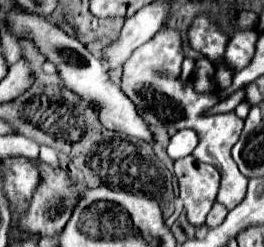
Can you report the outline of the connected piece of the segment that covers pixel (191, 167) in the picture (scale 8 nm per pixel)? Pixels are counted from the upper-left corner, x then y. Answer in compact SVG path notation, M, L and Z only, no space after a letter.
M193 155L177 159L173 173L179 179L179 197L185 203L187 219L195 227L201 227L215 201L221 173L213 165L197 161Z

